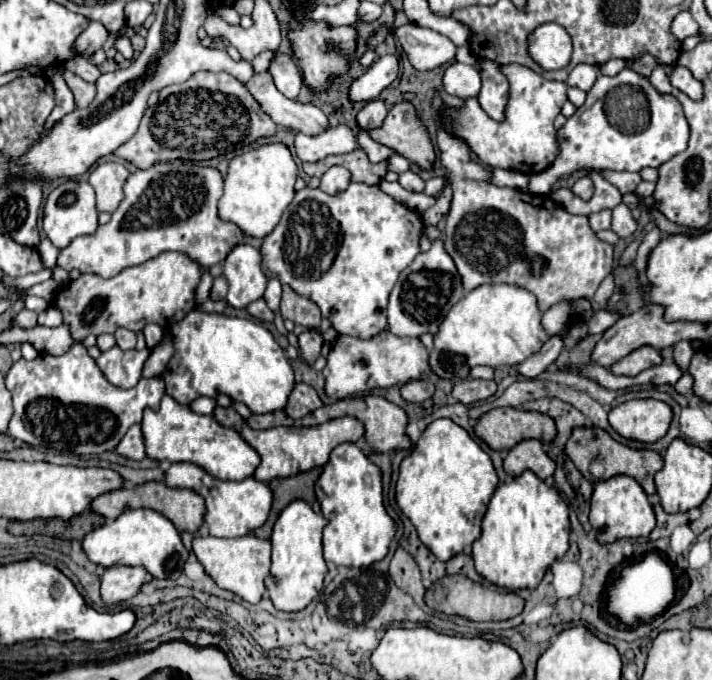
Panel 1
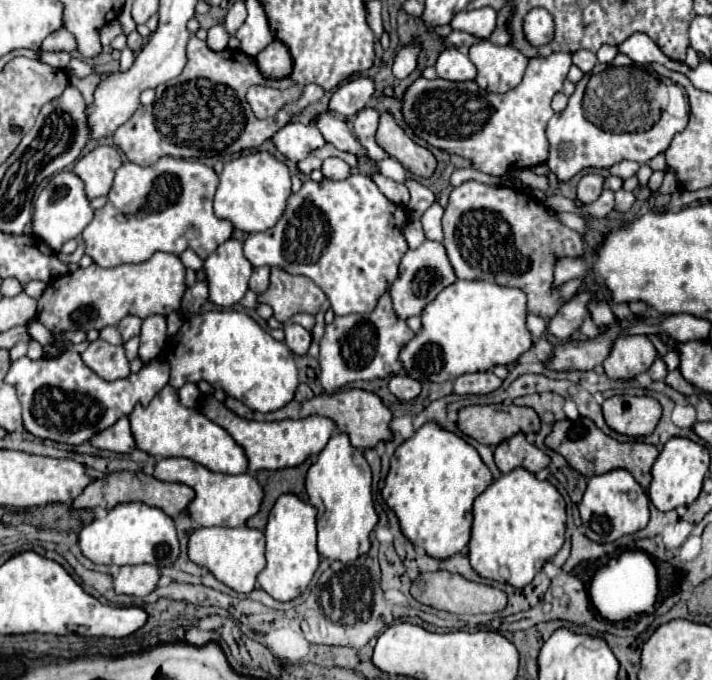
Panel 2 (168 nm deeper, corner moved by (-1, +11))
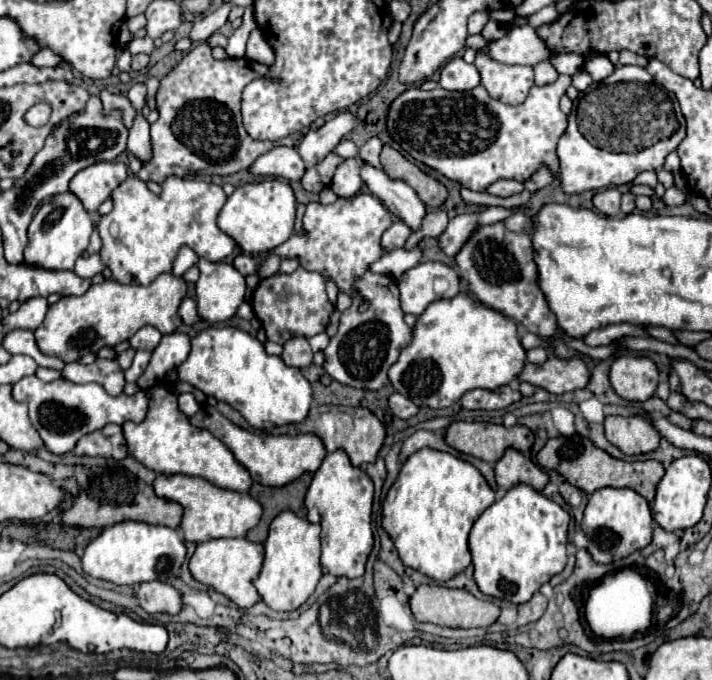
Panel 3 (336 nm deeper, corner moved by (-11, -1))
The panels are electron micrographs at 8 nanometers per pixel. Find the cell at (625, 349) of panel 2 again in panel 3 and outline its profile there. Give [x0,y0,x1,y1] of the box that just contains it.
[611,355,659,402]

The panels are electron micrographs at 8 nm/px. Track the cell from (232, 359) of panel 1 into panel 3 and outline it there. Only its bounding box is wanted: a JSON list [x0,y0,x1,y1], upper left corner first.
[179,326,313,428]

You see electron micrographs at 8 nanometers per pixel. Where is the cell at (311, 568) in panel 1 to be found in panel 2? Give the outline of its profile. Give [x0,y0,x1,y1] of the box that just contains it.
[257,494,319,602]

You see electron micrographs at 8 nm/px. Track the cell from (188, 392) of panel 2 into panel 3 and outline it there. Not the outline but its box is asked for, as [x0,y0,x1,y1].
[179,394,199,416]

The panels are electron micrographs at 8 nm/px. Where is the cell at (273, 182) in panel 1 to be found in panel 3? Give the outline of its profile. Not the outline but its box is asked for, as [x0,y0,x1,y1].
[219,180,295,254]

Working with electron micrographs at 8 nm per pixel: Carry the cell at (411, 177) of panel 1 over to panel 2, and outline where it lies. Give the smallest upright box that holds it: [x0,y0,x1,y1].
[405,178,435,218]

